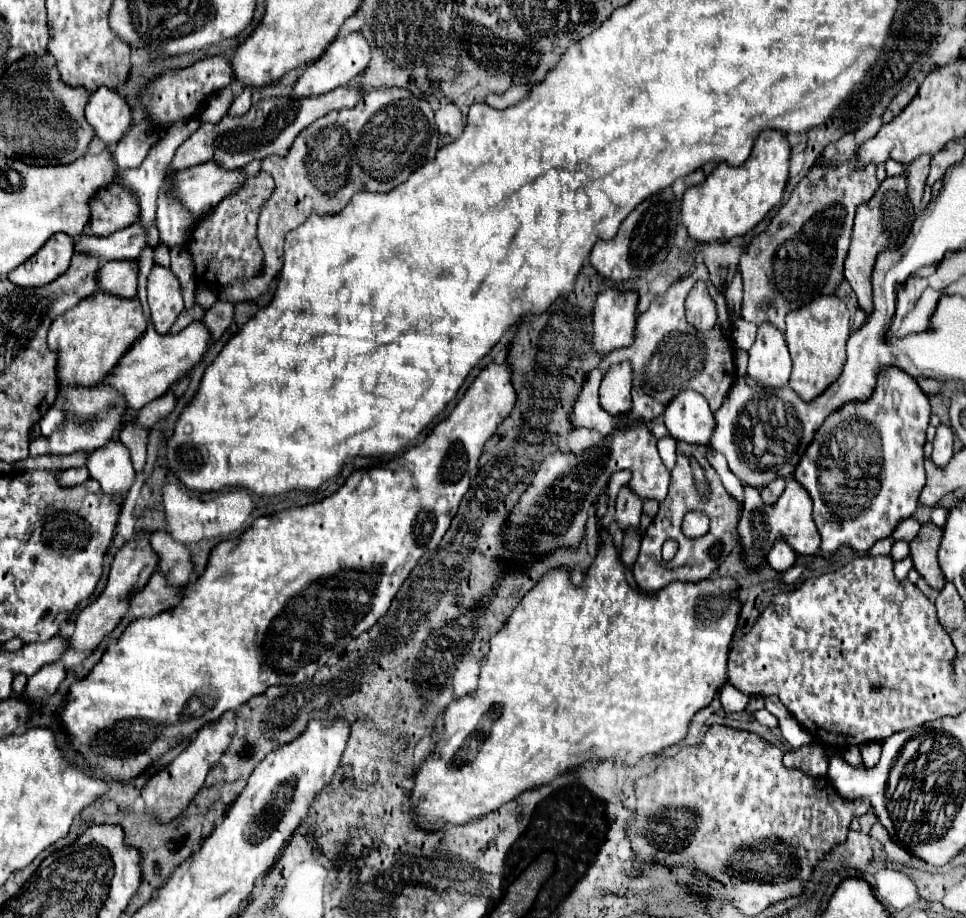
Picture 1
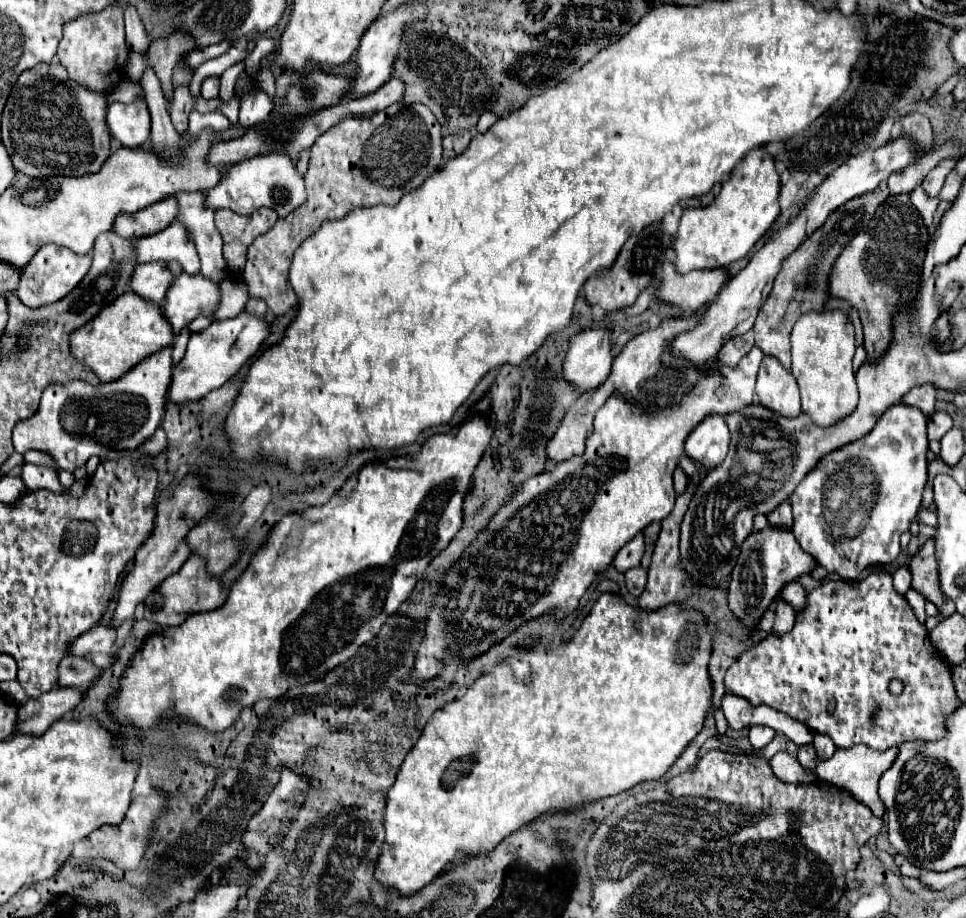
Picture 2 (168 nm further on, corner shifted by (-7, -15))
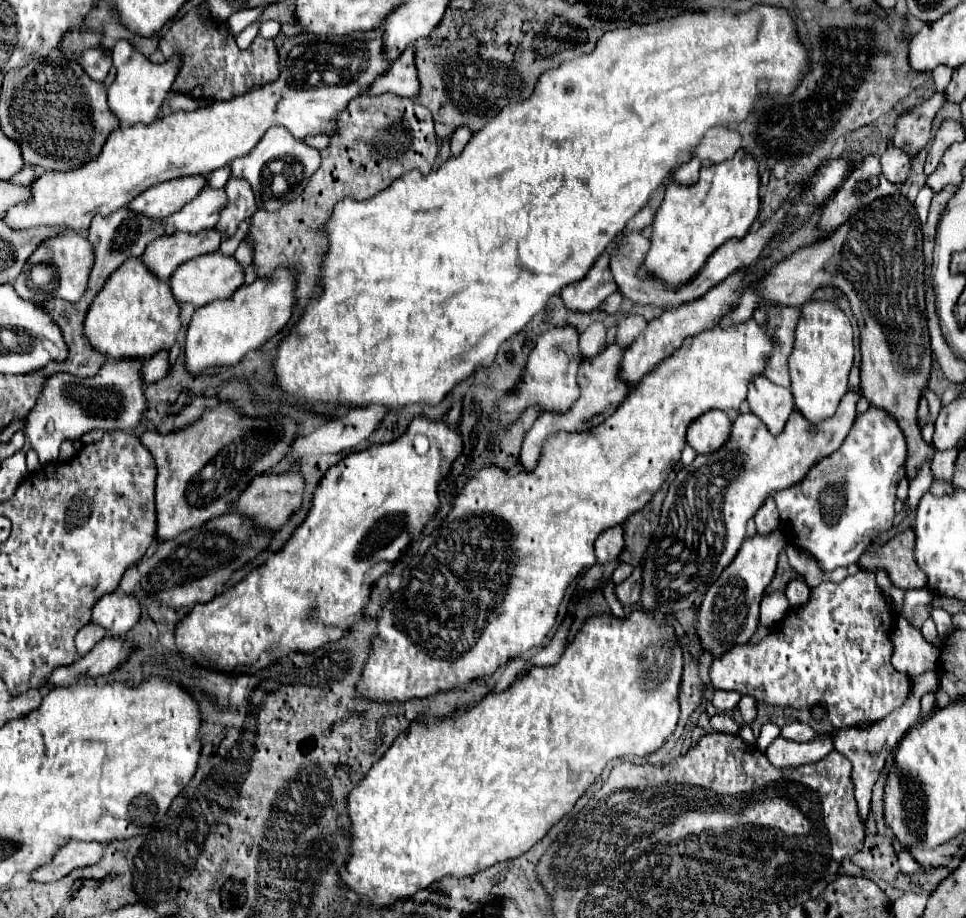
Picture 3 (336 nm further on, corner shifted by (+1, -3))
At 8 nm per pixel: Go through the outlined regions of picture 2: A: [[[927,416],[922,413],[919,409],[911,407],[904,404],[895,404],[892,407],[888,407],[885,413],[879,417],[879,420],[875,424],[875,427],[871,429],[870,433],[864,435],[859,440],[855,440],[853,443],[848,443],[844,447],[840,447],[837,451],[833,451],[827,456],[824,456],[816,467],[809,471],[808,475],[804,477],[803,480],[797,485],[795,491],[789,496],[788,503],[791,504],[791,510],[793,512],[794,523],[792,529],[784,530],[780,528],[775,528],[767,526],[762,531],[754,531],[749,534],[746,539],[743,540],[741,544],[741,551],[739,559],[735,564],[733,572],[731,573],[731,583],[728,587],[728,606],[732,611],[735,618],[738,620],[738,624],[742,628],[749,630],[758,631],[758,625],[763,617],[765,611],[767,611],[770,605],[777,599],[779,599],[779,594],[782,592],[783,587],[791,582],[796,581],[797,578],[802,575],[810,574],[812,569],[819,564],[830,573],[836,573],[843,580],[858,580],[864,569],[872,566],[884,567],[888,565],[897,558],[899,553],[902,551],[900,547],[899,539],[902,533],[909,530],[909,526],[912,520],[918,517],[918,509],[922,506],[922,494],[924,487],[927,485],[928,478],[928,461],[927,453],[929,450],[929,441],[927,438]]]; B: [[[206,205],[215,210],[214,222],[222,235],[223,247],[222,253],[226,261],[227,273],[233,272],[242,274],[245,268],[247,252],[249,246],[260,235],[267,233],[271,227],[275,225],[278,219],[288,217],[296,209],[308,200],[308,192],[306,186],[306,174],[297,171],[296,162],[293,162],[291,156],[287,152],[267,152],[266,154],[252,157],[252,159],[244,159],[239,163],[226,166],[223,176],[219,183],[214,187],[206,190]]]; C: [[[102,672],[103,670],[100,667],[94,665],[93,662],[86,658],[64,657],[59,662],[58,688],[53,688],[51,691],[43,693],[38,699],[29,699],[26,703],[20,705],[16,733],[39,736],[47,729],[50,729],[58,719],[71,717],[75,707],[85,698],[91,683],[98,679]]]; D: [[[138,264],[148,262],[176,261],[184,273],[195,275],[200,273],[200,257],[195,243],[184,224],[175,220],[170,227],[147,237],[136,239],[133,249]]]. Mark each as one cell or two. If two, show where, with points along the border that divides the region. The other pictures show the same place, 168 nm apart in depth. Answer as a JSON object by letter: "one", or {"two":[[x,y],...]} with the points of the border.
{"A":{"two":[[790,529],[790,533],[798,544],[816,563]]},"B":{"two":[[215,211],[227,208],[246,215],[262,206],[267,206],[279,218]]},"C":{"two":[[59,686],[71,685],[87,688]]},"D":"one"}

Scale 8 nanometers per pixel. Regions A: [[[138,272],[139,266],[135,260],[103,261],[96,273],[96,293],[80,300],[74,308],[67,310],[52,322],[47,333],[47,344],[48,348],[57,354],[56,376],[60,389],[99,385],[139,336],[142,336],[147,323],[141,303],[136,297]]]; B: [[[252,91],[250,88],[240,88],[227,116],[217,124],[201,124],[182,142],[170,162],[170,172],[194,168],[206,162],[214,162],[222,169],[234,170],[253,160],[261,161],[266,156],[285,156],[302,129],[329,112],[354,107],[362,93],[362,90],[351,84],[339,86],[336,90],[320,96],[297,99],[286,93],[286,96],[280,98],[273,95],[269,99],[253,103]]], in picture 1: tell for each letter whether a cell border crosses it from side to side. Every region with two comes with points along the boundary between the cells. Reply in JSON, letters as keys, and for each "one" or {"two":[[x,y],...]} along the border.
{"A":{"two":[[97,291],[104,291],[111,295],[126,298],[135,297]]},"B":{"two":[[253,103],[242,115],[227,116]]}}

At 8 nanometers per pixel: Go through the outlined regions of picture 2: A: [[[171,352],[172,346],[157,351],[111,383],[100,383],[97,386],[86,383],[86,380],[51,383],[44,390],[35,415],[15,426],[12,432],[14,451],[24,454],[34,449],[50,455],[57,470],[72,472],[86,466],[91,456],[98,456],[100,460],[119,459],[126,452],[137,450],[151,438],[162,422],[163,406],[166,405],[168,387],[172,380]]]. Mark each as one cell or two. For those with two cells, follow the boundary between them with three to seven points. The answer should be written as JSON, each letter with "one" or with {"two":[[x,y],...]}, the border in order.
{"A":"one"}

